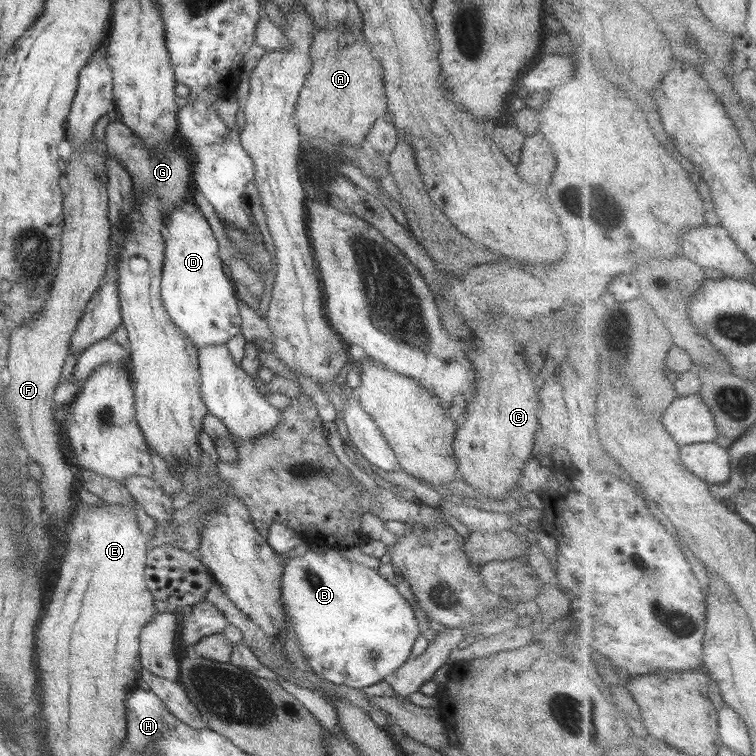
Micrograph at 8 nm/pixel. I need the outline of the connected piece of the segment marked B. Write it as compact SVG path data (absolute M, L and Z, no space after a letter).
M338 546L323 552L309 549L302 556L288 559L281 576L281 602L308 666L320 678L337 685L363 690L366 686L384 681L388 674L398 671L412 656L412 645L421 635L415 610L409 600L376 569L342 556Z

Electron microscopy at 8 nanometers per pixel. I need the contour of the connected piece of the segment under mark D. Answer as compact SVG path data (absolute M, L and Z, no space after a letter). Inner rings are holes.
M178 205L178 208L174 208L174 210L170 212L170 216L166 216L166 224L164 229L164 262L161 274L161 299L163 300L167 313L171 316L171 320L174 321L174 324L178 326L182 332L184 332L188 339L190 339L190 344L194 344L194 348L200 350L200 348L208 348L208 346L220 346L220 344L226 344L229 338L241 336L242 317L240 316L239 308L236 306L236 304L238 304L238 296L236 293L235 284L229 276L224 274L224 263L220 258L220 246L218 246L218 240L216 240L214 237L214 231L212 231L210 224L208 224L206 218L196 207L196 205L192 205L192 208L194 209L194 212L184 210L182 205Z

